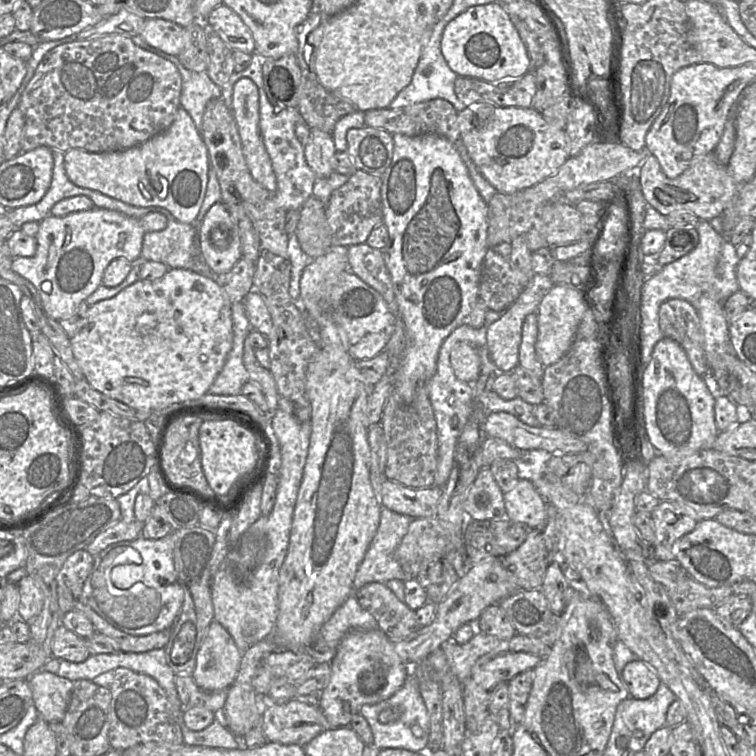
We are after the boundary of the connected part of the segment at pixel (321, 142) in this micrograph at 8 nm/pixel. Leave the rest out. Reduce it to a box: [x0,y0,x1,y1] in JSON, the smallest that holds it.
[304,129,336,177]

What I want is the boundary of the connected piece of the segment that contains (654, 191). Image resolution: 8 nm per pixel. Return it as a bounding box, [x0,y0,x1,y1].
[637,151,737,221]

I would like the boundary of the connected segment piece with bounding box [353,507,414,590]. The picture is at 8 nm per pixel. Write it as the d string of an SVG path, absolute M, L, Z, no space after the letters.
M382 508L377 532L355 574L354 590L372 582L385 584L395 579L406 582L413 578L396 557L396 548L413 520L411 516Z

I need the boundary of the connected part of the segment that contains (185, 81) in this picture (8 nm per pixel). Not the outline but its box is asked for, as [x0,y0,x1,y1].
[131,36,221,130]

